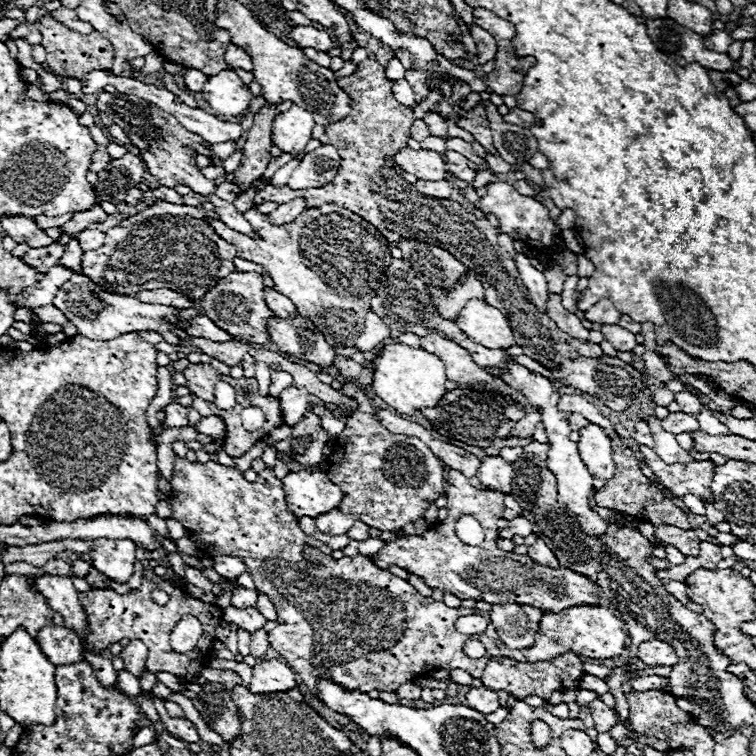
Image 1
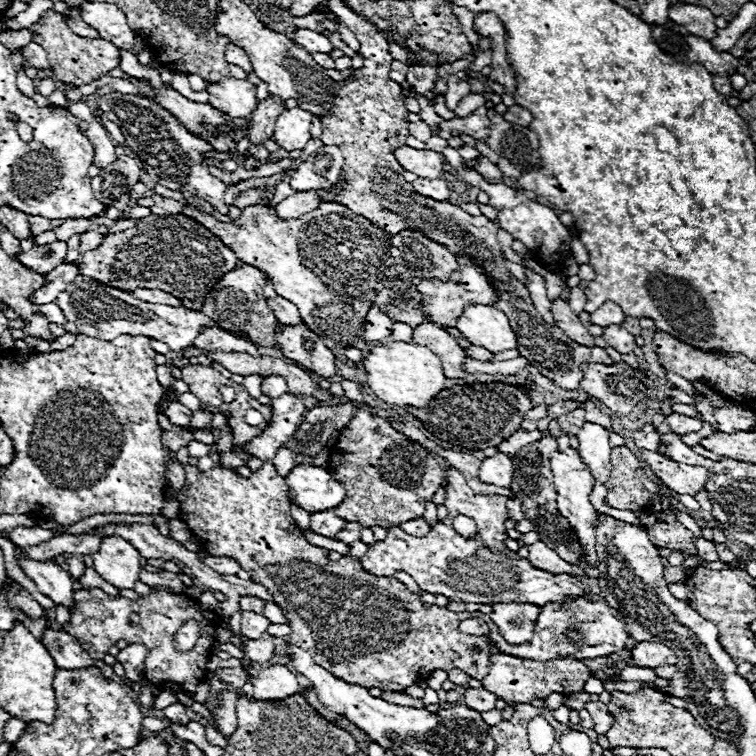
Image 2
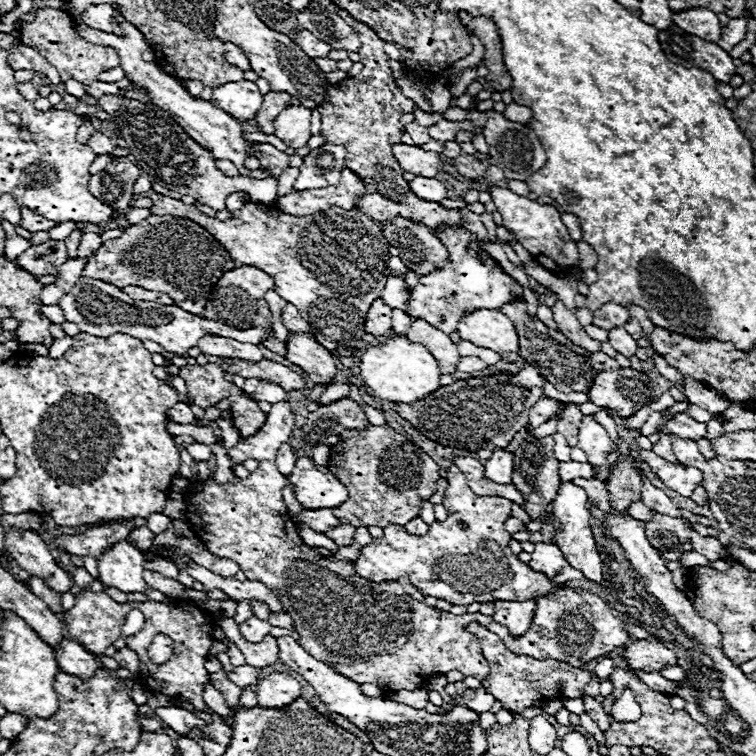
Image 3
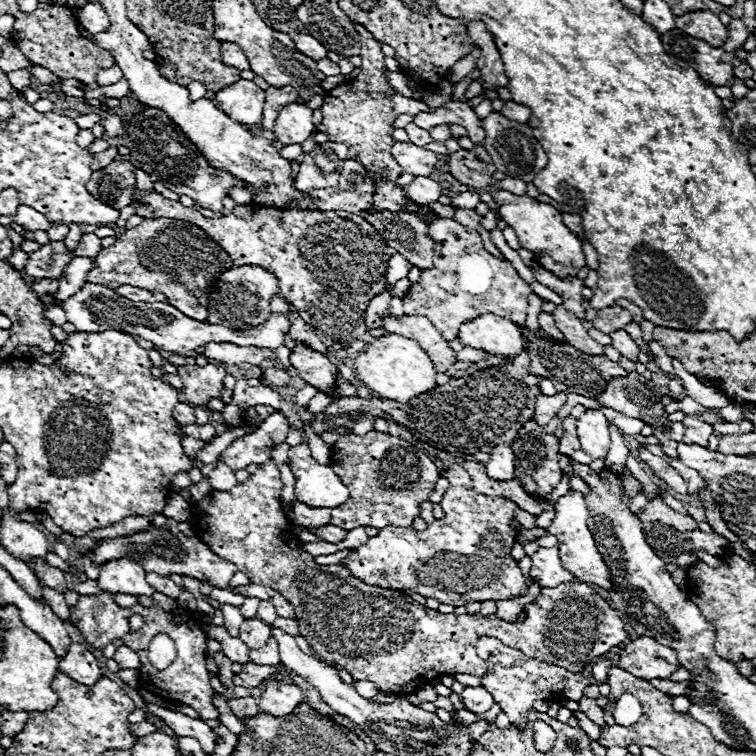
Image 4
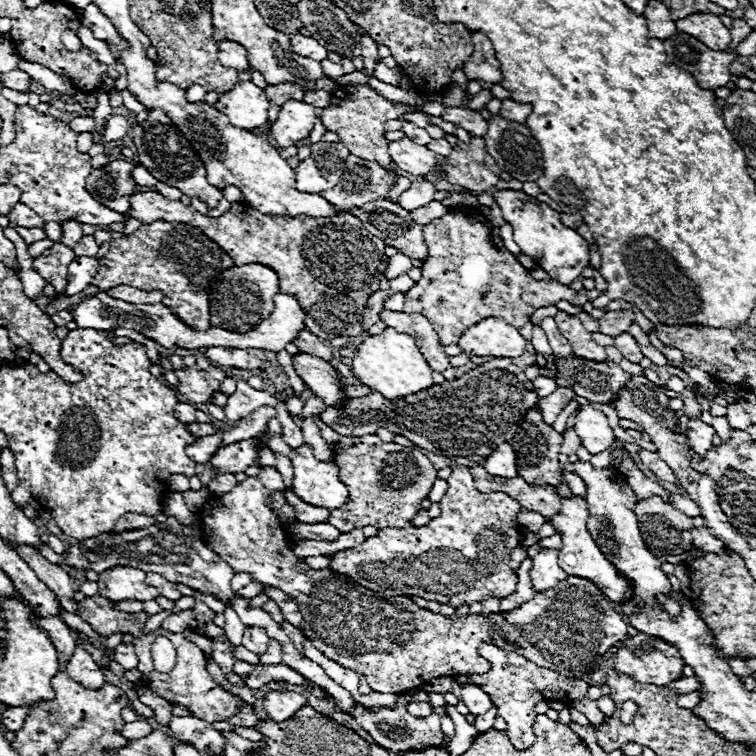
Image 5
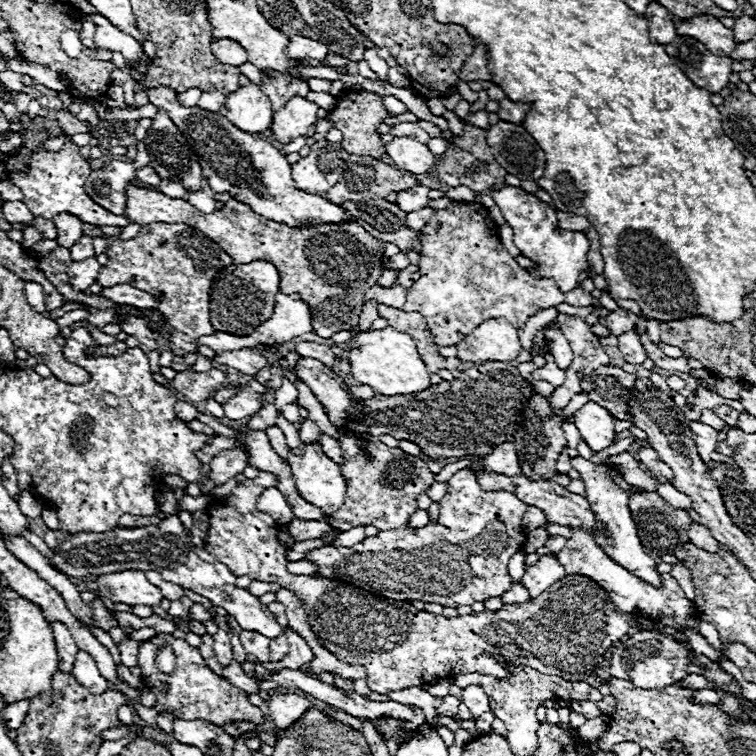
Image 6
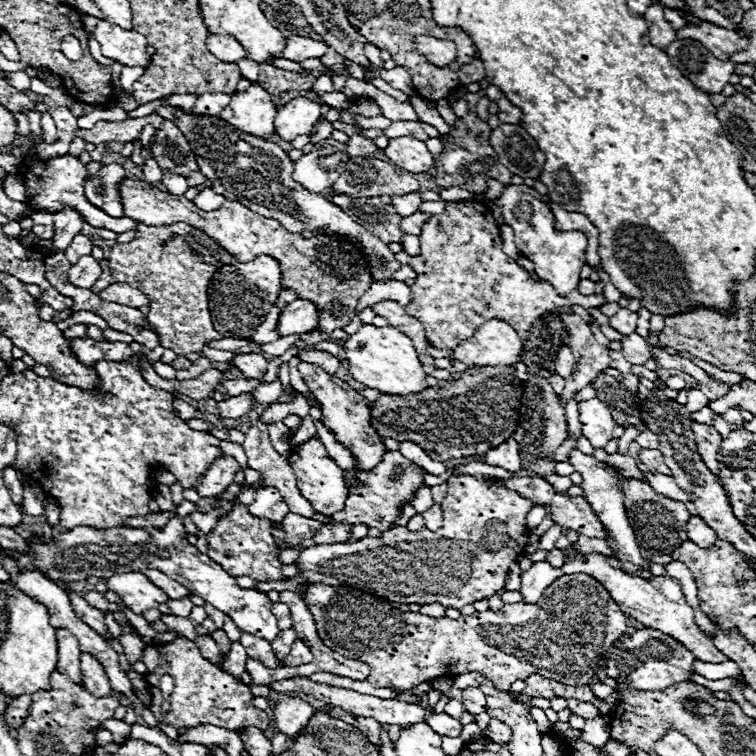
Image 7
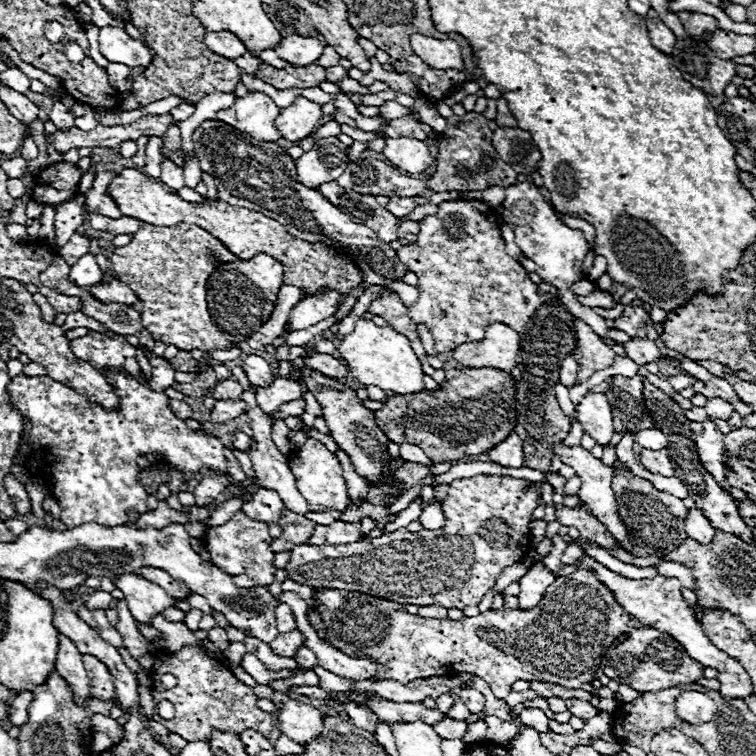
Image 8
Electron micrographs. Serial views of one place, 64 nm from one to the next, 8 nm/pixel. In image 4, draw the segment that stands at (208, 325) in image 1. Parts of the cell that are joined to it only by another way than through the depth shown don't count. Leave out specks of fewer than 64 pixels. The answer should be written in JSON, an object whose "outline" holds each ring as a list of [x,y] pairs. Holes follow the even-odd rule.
{"outline":[[[204,344],[204,356],[214,358],[222,364],[252,364],[260,366],[264,354],[260,348],[238,348],[236,344]]]}

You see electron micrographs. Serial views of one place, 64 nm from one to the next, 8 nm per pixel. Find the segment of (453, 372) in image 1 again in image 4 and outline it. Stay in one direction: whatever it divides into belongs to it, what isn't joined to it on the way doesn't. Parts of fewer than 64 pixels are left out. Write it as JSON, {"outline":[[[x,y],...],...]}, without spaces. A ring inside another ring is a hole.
{"outline":[[[392,316],[384,318],[386,332],[398,332],[400,336],[410,336],[418,340],[422,350],[432,358],[434,368],[438,372],[448,372],[448,368],[456,362],[456,352],[442,338],[442,334],[432,326],[432,322],[424,316],[404,316],[400,322]]]}

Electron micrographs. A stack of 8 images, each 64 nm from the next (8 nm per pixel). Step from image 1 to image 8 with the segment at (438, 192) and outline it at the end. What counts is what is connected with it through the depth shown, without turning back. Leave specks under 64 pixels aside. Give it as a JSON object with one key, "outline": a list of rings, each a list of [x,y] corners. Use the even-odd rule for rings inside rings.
{"outline":[[[400,196],[392,198],[392,200],[386,204],[386,208],[388,208],[396,218],[404,218],[404,216],[412,214],[412,210],[414,210],[416,206],[418,206],[418,204],[416,204],[414,198],[400,198]]]}

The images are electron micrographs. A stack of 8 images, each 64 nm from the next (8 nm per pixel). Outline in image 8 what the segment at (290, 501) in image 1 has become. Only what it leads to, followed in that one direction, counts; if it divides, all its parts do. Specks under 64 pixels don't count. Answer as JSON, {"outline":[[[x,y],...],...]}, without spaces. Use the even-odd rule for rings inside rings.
{"outline":[[[308,438],[306,444],[294,456],[290,456],[290,470],[294,472],[296,486],[300,494],[308,500],[312,512],[326,512],[326,510],[342,512],[342,508],[348,506],[350,498],[348,498],[342,466],[338,458],[332,456],[332,452],[322,442]]]}

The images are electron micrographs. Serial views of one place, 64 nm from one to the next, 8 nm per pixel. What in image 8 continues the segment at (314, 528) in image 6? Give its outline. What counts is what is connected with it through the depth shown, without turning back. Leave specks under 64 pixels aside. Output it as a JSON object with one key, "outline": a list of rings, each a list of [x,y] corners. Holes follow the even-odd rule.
{"outline":[[[284,510],[284,516],[282,516],[282,520],[278,524],[282,526],[282,536],[272,542],[274,552],[292,550],[294,546],[304,544],[308,540],[310,532],[314,530],[312,520],[308,520],[308,518],[300,516],[300,514],[294,514],[290,510]]]}

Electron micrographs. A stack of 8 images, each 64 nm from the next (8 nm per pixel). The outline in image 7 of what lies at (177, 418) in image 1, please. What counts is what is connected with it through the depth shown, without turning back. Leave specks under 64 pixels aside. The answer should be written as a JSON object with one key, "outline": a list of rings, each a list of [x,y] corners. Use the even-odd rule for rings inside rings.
{"outline":[[[178,398],[174,400],[174,410],[178,416],[182,416],[182,420],[192,420],[196,414],[196,410],[190,404],[186,404],[184,400],[178,400]]]}

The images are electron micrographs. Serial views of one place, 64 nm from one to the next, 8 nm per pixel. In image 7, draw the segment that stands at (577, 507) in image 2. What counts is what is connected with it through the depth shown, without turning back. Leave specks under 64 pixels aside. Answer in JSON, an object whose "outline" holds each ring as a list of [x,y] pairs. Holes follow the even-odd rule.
{"outline":[[[572,550],[568,556],[564,556],[562,570],[564,570],[564,574],[586,572],[588,576],[594,576],[610,592],[612,600],[622,608],[622,612],[636,618],[638,622],[642,622],[648,628],[654,628],[654,630],[674,636],[680,644],[684,644],[694,654],[696,660],[702,660],[702,662],[724,662],[726,660],[726,656],[712,644],[712,640],[694,624],[694,610],[684,600],[678,580],[670,578],[668,574],[658,576],[654,580],[642,580],[638,576],[626,574],[620,568],[612,568],[606,562],[606,556],[600,552],[590,552],[584,556],[576,550]]]}

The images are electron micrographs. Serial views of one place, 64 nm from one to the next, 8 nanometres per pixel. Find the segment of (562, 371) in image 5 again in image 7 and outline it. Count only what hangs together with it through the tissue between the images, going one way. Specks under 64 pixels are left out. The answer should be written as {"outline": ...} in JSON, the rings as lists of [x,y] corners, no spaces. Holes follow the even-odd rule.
{"outline":[[[608,368],[608,372],[600,372],[590,386],[598,390],[596,396],[610,408],[616,424],[634,426],[640,422],[640,410],[634,402],[638,394],[638,376]]]}

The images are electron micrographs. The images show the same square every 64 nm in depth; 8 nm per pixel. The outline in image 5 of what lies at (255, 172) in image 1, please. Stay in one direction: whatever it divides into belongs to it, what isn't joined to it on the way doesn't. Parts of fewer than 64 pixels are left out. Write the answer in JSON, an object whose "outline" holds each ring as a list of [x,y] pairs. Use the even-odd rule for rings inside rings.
{"outline":[[[290,82],[288,84],[278,84],[278,86],[266,86],[264,92],[270,100],[270,114],[268,114],[270,118],[268,118],[268,124],[266,124],[268,128],[274,124],[276,114],[286,100],[302,100],[304,98],[304,90],[296,84],[290,84]]]}

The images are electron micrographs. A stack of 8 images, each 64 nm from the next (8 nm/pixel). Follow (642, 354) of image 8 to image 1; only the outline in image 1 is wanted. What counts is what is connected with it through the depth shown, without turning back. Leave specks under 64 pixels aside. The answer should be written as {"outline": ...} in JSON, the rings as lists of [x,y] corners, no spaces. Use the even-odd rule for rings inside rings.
{"outline":[[[602,324],[600,330],[602,330],[604,338],[606,338],[616,350],[620,350],[620,352],[630,352],[630,350],[634,350],[634,346],[636,346],[636,334],[628,332],[626,328],[622,328],[622,326],[618,326],[618,324]]]}

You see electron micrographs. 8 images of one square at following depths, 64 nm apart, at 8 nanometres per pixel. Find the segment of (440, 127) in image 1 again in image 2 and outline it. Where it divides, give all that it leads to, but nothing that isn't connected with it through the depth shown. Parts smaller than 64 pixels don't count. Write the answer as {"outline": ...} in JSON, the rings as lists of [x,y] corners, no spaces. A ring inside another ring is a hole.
{"outline":[[[412,90],[412,94],[414,94],[414,96],[418,98],[418,102],[420,102],[421,119],[429,126],[431,130],[438,128],[442,118],[434,112],[431,105],[426,104],[426,98],[424,98],[424,96],[418,96],[414,90]]]}

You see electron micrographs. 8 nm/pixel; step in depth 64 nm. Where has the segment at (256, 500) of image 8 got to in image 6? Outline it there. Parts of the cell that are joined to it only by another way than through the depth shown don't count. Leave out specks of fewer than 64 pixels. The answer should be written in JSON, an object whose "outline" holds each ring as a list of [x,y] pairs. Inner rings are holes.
{"outline":[[[268,488],[266,492],[262,492],[260,500],[258,500],[258,510],[270,514],[274,520],[278,520],[278,526],[288,526],[290,520],[294,518],[292,508],[288,506],[288,502],[284,500],[284,496],[280,494],[278,488]]]}

